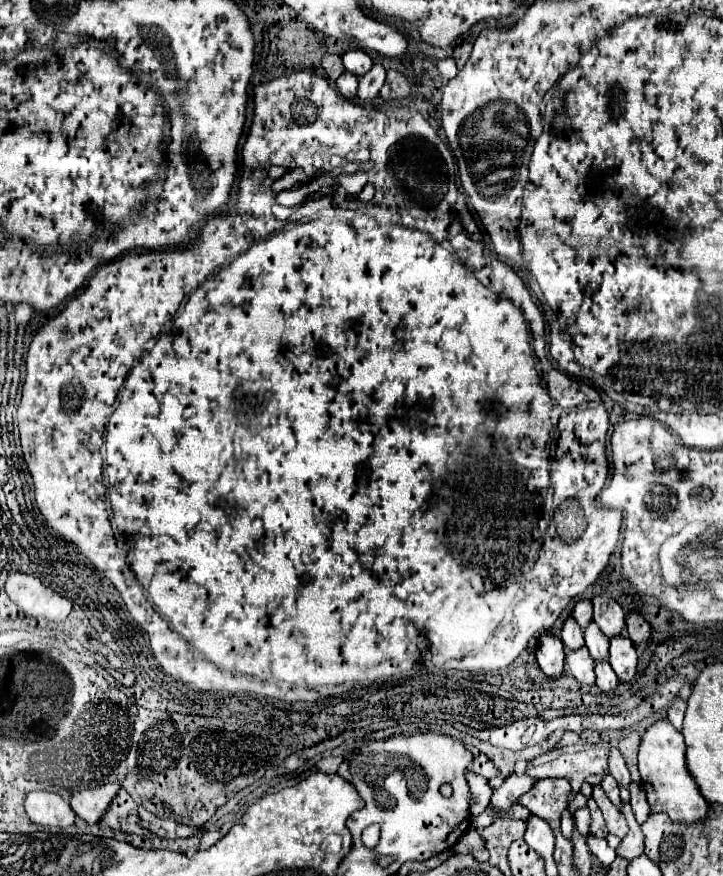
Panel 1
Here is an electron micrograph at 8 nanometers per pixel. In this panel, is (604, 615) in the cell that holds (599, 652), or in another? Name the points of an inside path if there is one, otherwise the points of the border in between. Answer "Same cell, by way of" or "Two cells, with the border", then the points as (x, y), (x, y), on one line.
Two cells, with the border (593, 622), (597, 624), (597, 627), (599, 627), (599, 629), (601, 629), (601, 631), (610, 640)

